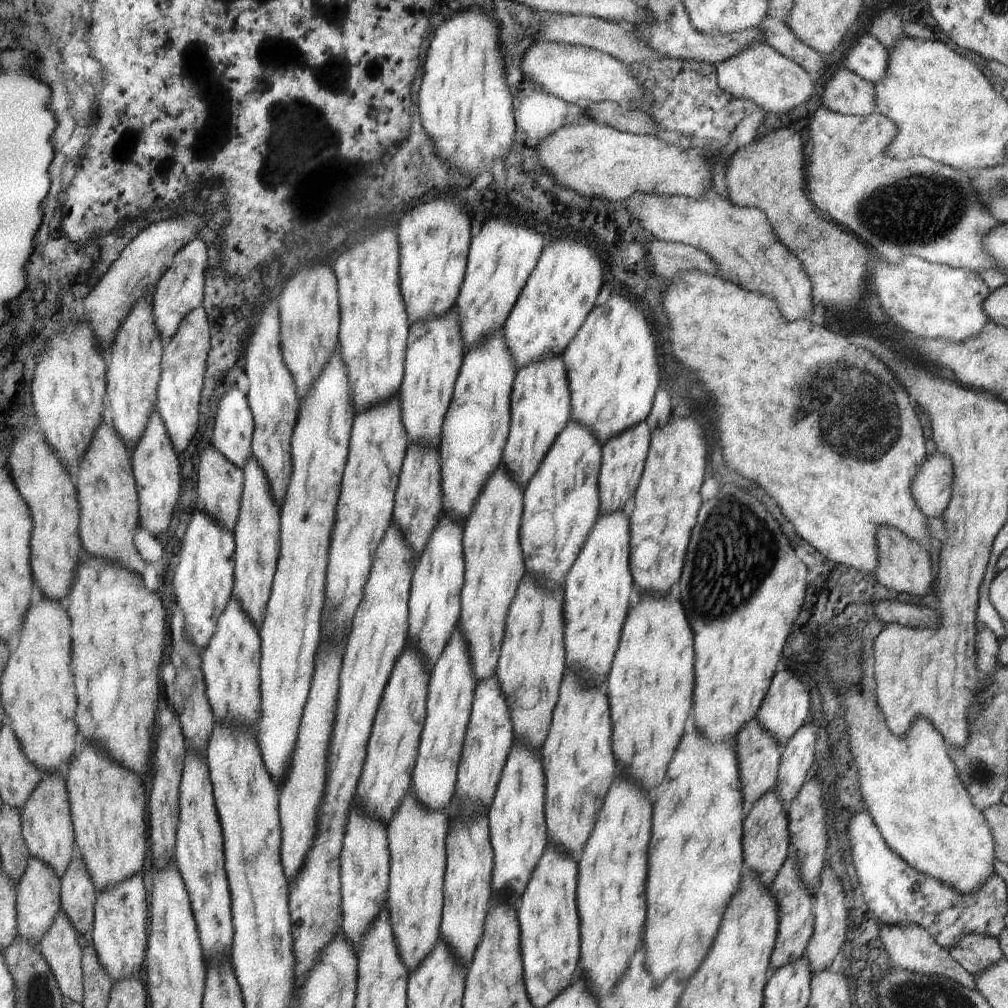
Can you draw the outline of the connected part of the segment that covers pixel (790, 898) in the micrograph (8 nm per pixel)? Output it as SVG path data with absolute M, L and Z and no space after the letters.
M785 857L777 876L768 886L770 897L776 902L778 910L778 923L773 950L769 955L768 970L773 970L785 966L787 963L795 962L803 954L807 941L812 933L812 896L813 892L806 889L797 876L798 867L794 864L792 857Z

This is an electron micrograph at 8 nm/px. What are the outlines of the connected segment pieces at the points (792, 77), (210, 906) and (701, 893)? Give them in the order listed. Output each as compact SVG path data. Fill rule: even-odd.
M755 41L747 45L742 53L721 61L717 66L717 83L733 98L749 99L763 112L789 112L803 104L813 94L813 76L793 61L776 53L769 45Z
M196 751L188 752L179 802L176 862L191 897L206 962L231 959L232 964L235 931L232 894L226 871L226 840L215 802L209 763Z
M693 722L687 724L687 734L683 736L683 742L679 746L679 754L675 754L673 762L671 762L671 770L667 772L667 778L661 782L659 788L651 790L653 794L653 807L654 818L653 828L651 828L651 842L650 842L650 862L651 874L648 876L649 884L647 884L647 920L645 920L645 926L643 926L643 938L641 938L640 948L643 948L647 952L647 970L651 970L655 982L663 984L665 978L669 978L669 974L679 974L681 978L691 978L693 970L697 970L699 962L705 958L707 950L712 945L713 939L717 934L719 923L725 907L728 905L729 900L735 890L737 890L737 884L740 884L739 878L741 878L741 864L743 864L744 858L742 854L742 834L741 834L741 820L743 820L743 814L741 814L741 788L739 788L739 766L737 766L737 756L735 756L735 738L729 741L717 741L711 743L707 742L703 736L699 736L699 732L695 732L695 726Z

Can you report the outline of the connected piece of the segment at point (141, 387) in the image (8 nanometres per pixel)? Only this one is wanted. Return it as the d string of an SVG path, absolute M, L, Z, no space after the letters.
M151 297L139 301L121 325L114 344L105 352L107 362L107 402L109 416L121 438L132 449L146 433L158 404L165 344L154 323Z

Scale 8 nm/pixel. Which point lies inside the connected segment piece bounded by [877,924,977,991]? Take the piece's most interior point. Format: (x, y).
(910, 947)

